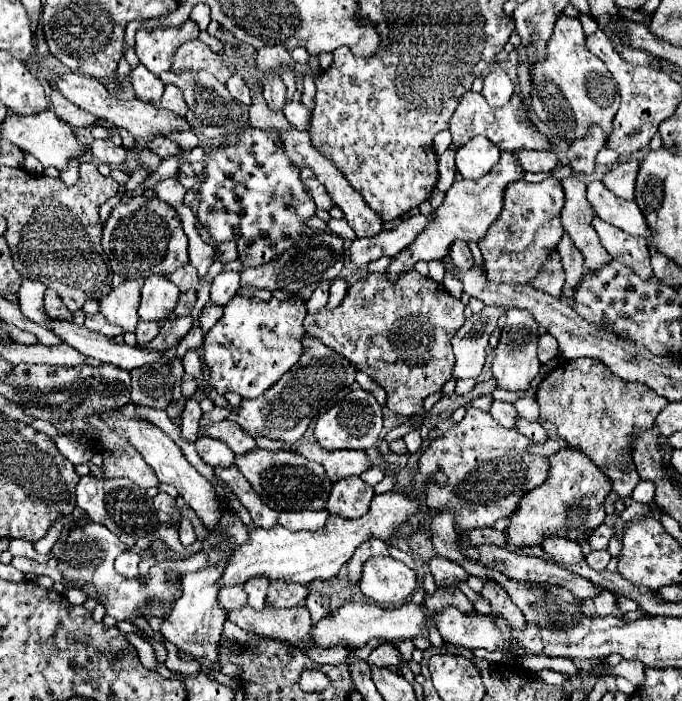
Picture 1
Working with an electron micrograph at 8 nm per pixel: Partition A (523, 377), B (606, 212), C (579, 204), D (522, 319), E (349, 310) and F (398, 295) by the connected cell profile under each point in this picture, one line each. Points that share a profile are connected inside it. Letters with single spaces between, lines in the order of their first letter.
A D
B
C
E F

